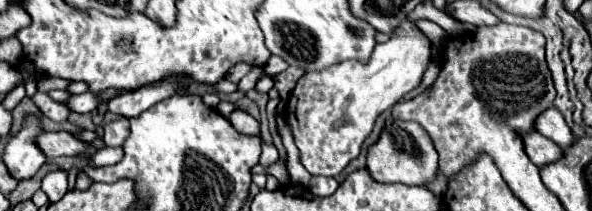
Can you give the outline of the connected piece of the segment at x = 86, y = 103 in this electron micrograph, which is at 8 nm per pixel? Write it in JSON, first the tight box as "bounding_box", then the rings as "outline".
{"bounding_box":[63,93,99,113],"outline":[[[81,93],[81,95],[71,95],[69,99],[63,101],[63,105],[67,105],[71,111],[75,113],[91,113],[97,109],[99,99],[91,93]]]}

